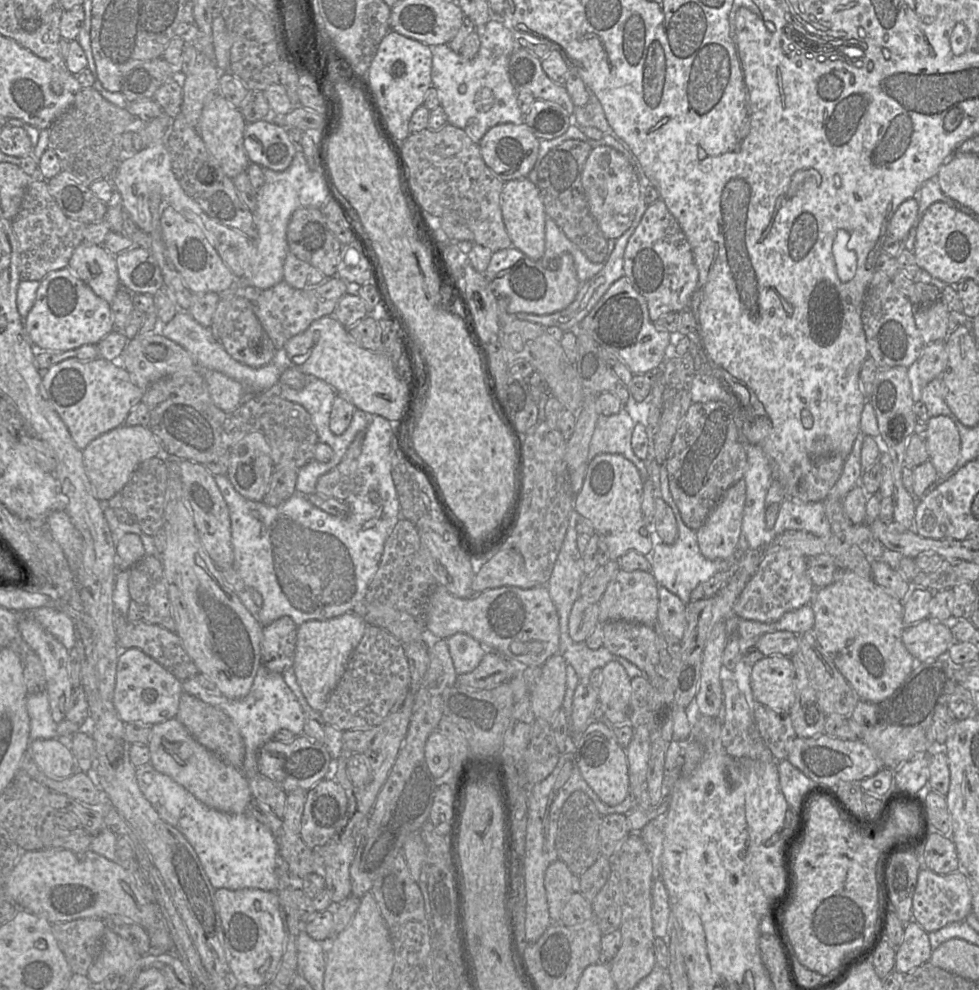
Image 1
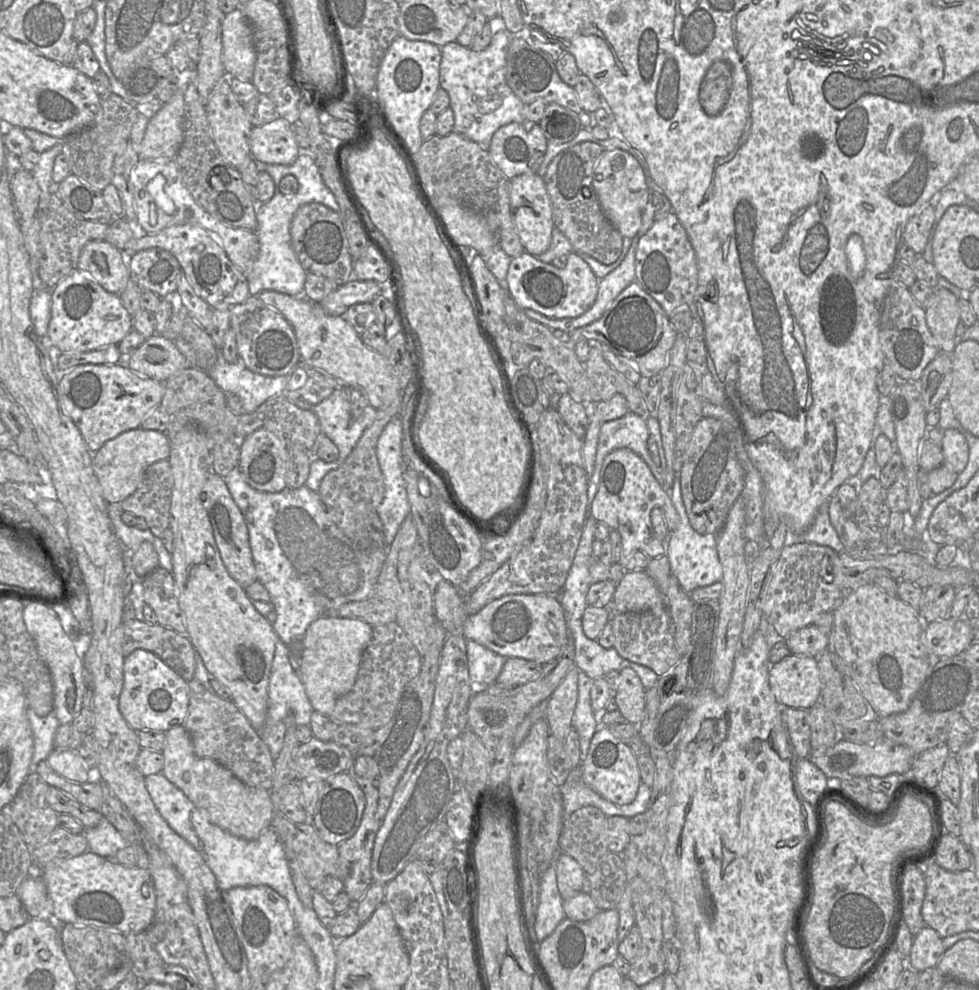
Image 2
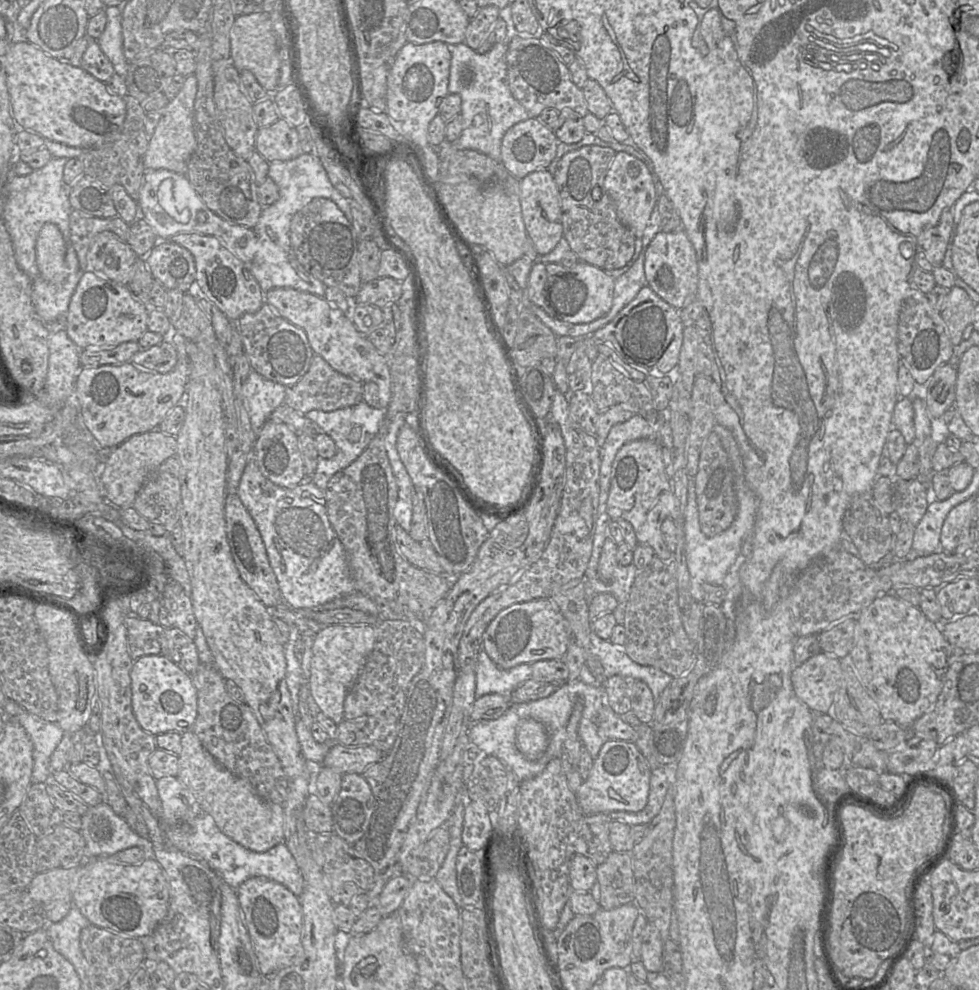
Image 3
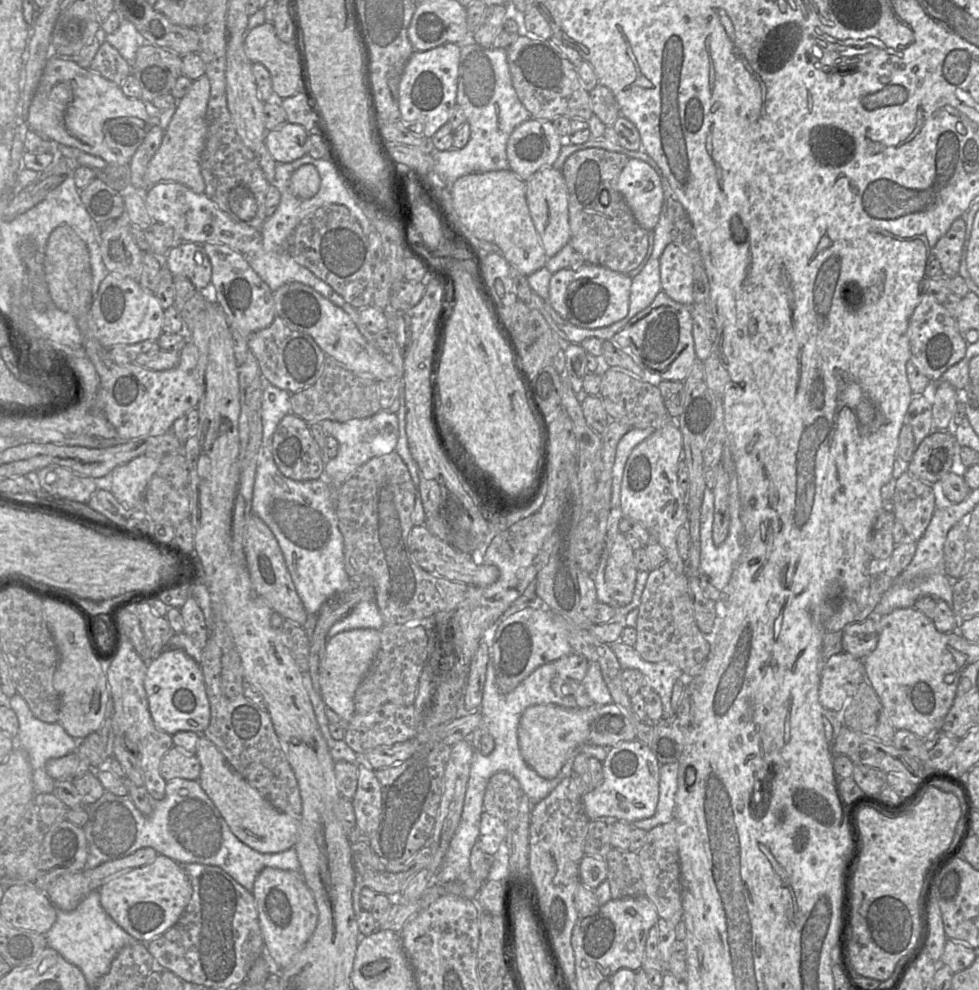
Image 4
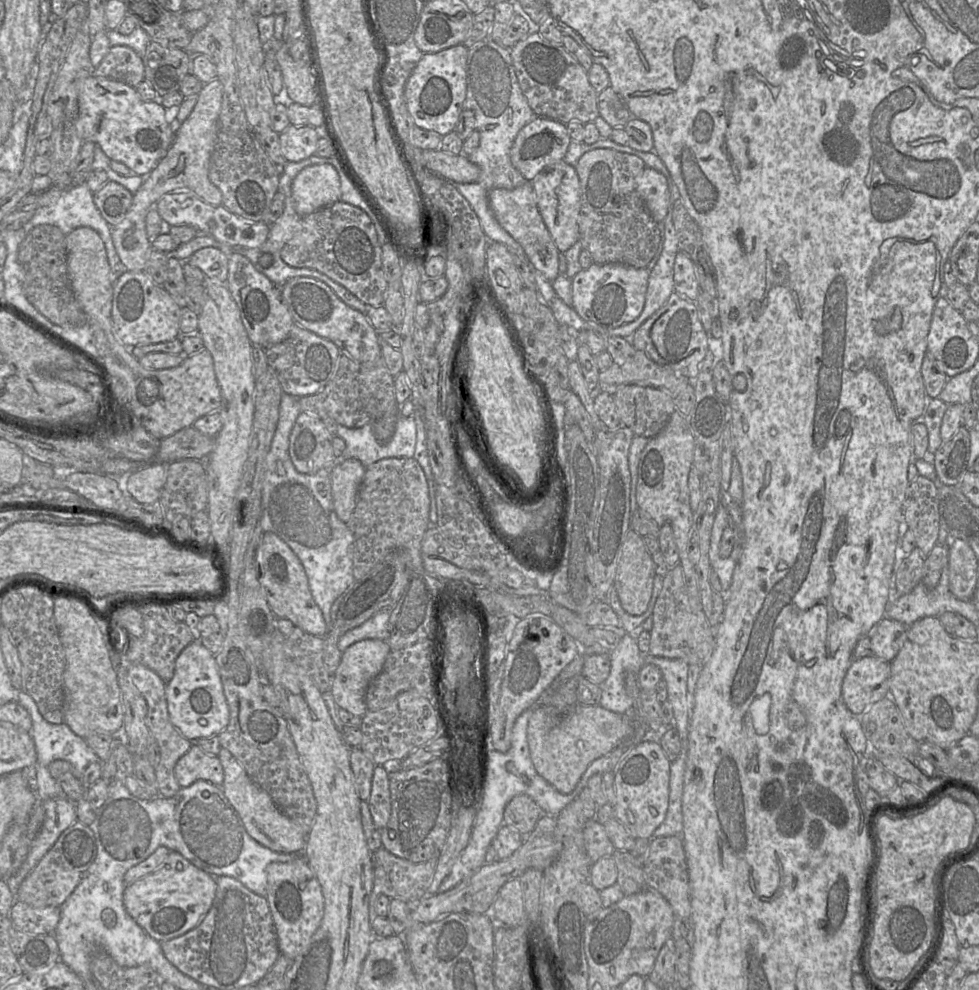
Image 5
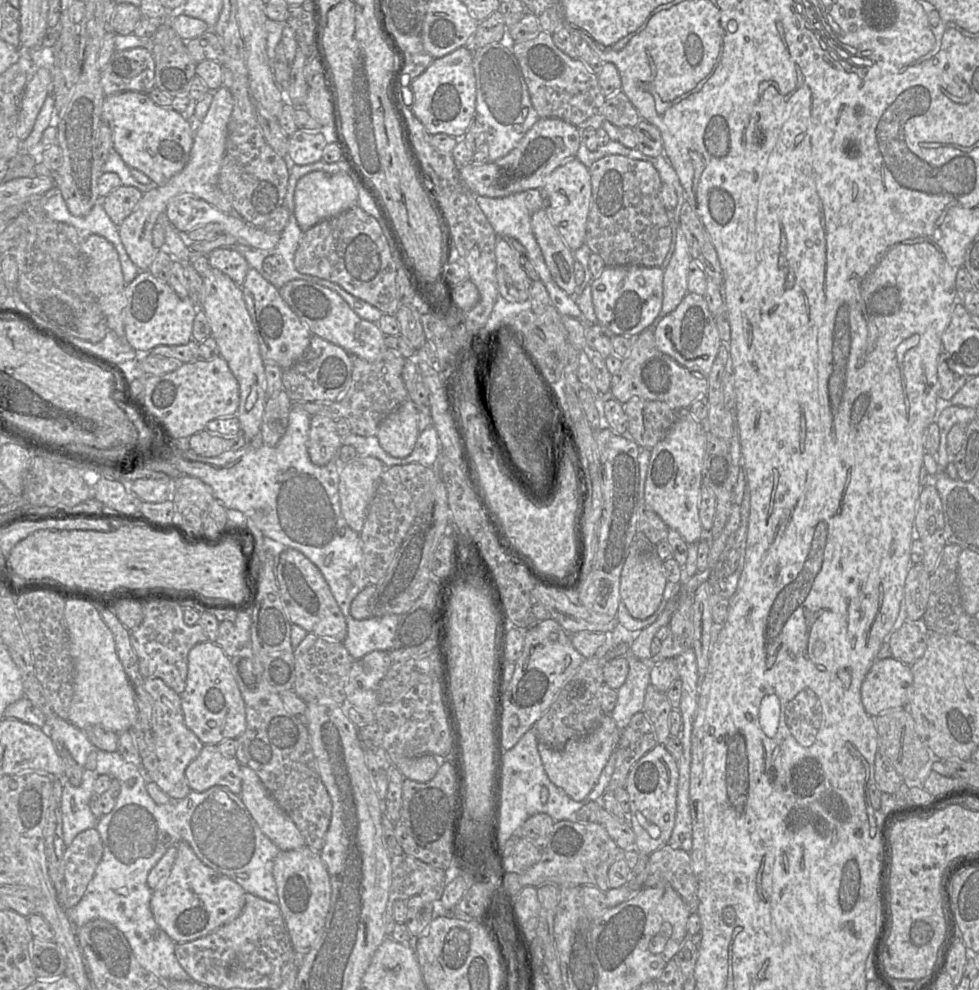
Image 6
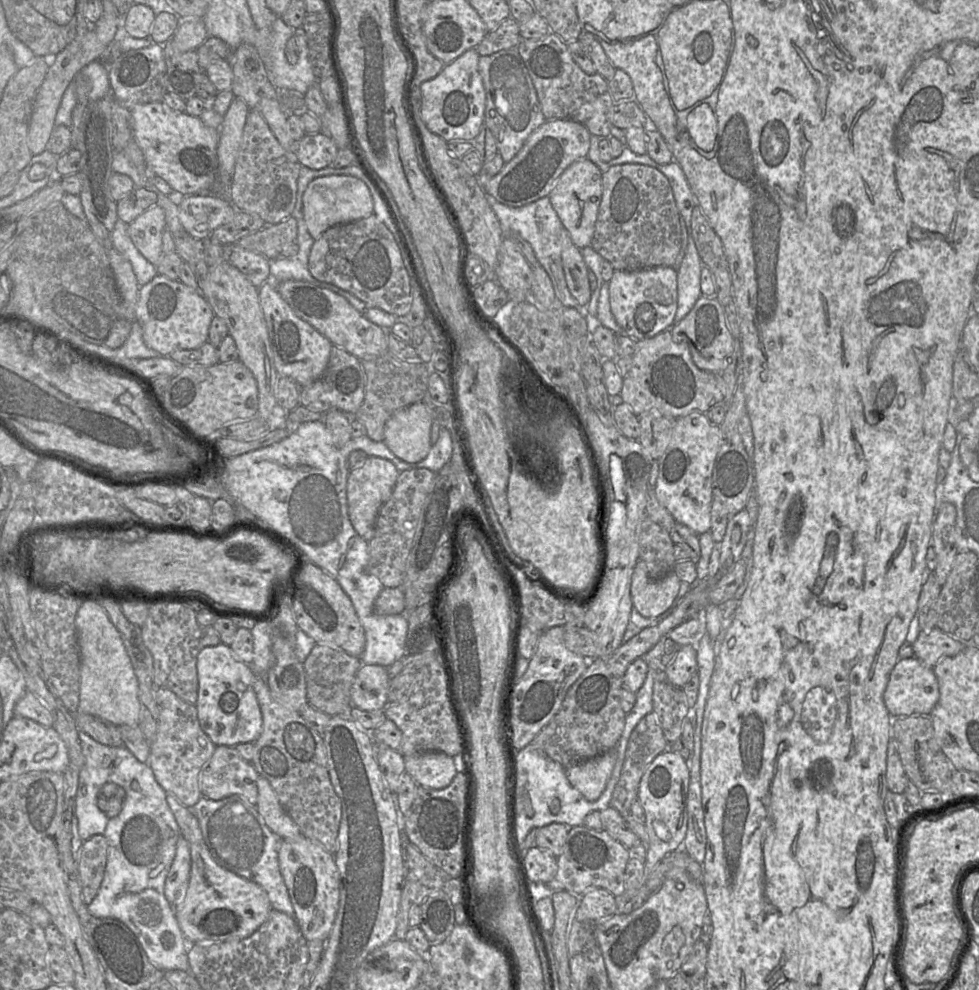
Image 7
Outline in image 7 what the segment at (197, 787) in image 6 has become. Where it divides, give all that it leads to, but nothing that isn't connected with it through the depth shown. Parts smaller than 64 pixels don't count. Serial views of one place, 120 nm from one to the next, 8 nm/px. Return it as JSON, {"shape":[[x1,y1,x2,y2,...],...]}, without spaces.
{"shape":[[216,746,199,774,198,784,202,797,222,800,237,795,255,806,259,777,251,762,244,760,235,747]]}

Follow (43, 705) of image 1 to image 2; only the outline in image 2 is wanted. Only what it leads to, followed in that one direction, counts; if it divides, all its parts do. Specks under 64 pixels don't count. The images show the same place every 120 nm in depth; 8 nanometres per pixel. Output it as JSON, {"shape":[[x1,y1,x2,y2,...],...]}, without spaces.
{"shape":[[27,708,27,717,33,733,34,751,32,757,34,767,49,756,54,750,54,735,60,723,53,709,47,716,38,716,32,708]]}

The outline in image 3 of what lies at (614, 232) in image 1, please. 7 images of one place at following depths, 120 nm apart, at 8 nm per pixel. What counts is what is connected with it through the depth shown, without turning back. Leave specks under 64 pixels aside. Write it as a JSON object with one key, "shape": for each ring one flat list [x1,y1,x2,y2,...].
{"shape":[[618,151,606,173,604,187,615,204,619,220,636,238,642,238,657,200,653,178,646,164,633,155]]}

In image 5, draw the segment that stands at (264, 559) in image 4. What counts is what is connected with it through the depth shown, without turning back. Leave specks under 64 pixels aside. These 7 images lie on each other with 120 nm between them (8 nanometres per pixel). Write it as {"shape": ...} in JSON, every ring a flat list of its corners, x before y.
{"shape":[[264,532,257,550,259,581,269,607,277,618,285,618,303,631,324,637,328,626,311,594,304,567,292,549,276,534]]}

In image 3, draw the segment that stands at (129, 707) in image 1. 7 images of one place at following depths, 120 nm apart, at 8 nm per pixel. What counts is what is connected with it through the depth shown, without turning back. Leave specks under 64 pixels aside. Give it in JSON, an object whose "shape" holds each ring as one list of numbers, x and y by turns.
{"shape":[[148,655,134,661,130,677,133,713,143,730,153,735,192,732,197,717,197,691,187,673,166,657]]}

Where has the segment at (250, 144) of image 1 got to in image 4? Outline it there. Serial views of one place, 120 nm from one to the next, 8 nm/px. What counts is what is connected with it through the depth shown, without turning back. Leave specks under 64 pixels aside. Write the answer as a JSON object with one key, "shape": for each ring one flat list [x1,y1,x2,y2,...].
{"shape":[[285,122,265,134,264,143,277,164,293,162,307,155,309,132,299,124]]}

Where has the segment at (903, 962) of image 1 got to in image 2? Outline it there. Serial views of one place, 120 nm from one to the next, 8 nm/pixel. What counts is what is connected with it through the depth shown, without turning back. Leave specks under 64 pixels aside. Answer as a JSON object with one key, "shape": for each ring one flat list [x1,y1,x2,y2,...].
{"shape":[[924,926,913,938,911,951,907,958,908,968,922,972,936,967,945,950,939,934,932,928]]}

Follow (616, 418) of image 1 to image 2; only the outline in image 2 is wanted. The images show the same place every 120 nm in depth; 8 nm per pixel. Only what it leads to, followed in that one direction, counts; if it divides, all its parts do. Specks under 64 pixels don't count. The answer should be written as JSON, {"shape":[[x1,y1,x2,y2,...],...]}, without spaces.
{"shape":[[630,411,621,418,602,424,597,444,594,472,588,482,587,515,590,515,590,506,599,488,600,471,604,459,616,449,628,448,638,454,647,463,659,483,663,485,665,473,660,472,653,462,647,446,649,436,646,421]]}

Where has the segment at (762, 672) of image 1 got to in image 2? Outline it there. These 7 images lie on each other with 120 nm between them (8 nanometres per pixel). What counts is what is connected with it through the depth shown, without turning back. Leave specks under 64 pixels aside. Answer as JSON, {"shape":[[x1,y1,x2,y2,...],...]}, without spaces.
{"shape":[[790,654,772,663,769,685,783,708,810,709,820,701,821,678,816,657]]}

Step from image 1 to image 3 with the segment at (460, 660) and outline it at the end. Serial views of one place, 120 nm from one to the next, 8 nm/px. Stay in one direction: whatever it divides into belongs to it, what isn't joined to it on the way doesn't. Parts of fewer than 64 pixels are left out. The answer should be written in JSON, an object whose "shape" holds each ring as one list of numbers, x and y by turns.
{"shape":[[482,650,476,663,476,696,498,693,510,694,522,683,532,678,531,664,520,664,511,669,501,669]]}

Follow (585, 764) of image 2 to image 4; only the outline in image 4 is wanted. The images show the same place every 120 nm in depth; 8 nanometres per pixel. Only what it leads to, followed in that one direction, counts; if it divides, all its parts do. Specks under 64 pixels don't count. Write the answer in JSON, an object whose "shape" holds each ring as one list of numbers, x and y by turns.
{"shape":[[638,739,621,742,610,748,602,762,601,785,587,791,582,798,588,819,604,820,611,825,614,821,632,823,652,817,659,799,660,766,652,750]]}

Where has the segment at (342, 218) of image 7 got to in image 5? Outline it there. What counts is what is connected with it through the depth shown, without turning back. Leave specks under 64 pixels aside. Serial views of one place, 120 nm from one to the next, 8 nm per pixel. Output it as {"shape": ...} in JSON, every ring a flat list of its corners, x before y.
{"shape":[[330,164,303,168,291,184,293,207,301,218,340,201,340,197,340,177]]}

